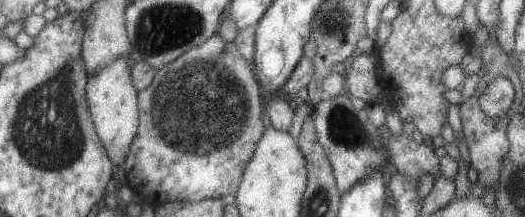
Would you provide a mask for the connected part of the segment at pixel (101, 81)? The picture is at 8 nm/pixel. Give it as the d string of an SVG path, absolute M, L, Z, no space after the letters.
M115 58L103 69L88 76L85 84L85 97L94 130L114 168L120 167L125 161L139 123L137 90L132 84L129 65L128 58Z

